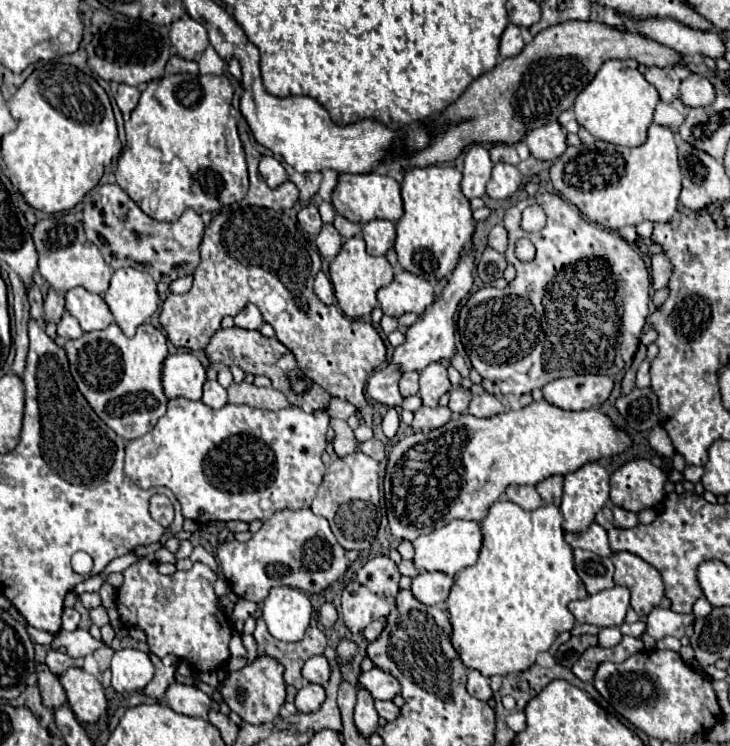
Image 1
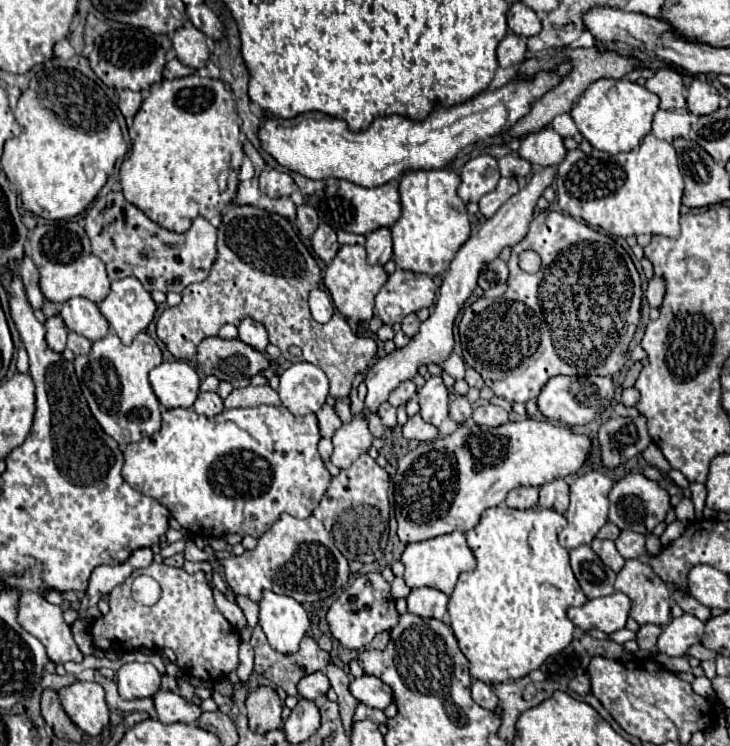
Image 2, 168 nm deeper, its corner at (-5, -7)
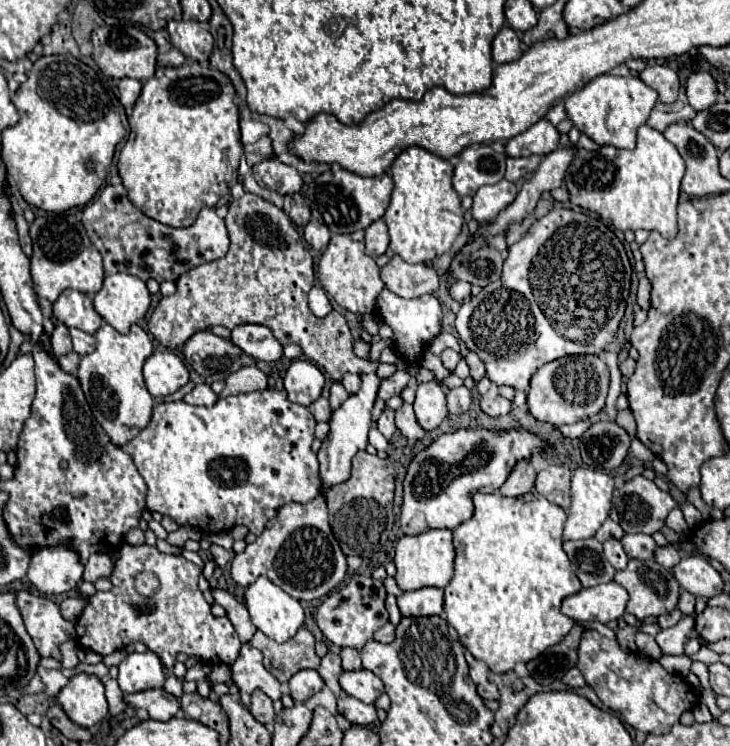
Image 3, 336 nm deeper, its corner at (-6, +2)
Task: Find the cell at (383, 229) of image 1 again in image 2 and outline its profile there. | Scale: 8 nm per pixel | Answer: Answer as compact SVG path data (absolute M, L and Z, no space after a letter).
M379 228L371 234L367 234L367 262L383 266L393 256L393 242L391 242L391 230Z

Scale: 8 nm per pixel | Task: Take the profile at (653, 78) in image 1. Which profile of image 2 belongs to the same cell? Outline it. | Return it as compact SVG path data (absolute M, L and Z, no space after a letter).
M669 68L657 70L655 76L647 80L645 88L659 96L659 100L661 100L659 106L663 110L673 110L673 108L683 108L685 106L683 80L675 70L669 70Z

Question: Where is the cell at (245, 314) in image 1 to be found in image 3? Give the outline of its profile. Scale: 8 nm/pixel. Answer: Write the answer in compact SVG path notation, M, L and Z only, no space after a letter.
M238 325L232 329L232 343L256 361L278 361L282 359L282 345L264 325Z

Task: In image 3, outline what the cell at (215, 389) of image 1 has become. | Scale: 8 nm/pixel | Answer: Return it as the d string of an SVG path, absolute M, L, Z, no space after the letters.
M196 385L190 393L184 395L184 401L188 405L204 405L204 407L212 407L216 403L218 395L214 395L214 391L210 389L210 385Z

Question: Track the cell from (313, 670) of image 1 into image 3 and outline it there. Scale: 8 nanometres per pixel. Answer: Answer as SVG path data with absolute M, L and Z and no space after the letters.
M304 669L304 671L294 673L292 679L288 681L288 685L290 685L290 697L294 701L304 703L306 699L310 699L314 693L318 693L324 687L324 681L316 671Z

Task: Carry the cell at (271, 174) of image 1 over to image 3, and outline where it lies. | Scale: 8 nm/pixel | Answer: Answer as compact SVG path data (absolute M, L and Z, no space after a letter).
M264 159L256 165L256 173L268 189L282 195L294 195L302 187L300 173L294 167L280 163L278 159Z

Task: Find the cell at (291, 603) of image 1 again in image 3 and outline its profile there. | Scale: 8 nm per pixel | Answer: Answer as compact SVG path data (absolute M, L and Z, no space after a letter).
M258 577L248 585L242 601L256 629L278 643L294 637L304 623L304 609L300 603L266 577Z

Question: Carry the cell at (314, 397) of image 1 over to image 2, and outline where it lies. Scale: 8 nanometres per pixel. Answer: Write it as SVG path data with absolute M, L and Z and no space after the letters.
M219 336L205 338L197 346L197 362L205 374L215 374L219 380L231 382L233 386L239 386L243 376L251 378L273 366L263 352L245 346L239 338L223 340Z

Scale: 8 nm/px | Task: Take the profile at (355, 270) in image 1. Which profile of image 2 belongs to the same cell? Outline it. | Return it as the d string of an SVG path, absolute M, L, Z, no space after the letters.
M355 244L355 246L341 246L337 256L333 258L333 262L327 266L325 272L325 288L329 290L333 304L337 306L337 310L351 322L359 324L359 322L369 322L373 318L373 308L375 308L375 294L381 290L381 286L387 282L387 272L381 266L371 266L367 264L367 256L365 256L365 248Z

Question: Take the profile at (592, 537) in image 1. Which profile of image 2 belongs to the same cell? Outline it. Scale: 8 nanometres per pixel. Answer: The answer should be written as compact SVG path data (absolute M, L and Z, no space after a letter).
M593 538L591 548L593 548L593 552L603 560L603 564L605 564L605 566L609 566L611 570L619 572L619 570L623 568L625 560L623 560L623 558L621 558L621 554L617 552L617 548L615 548L615 542L613 542L613 540L599 540L599 538Z

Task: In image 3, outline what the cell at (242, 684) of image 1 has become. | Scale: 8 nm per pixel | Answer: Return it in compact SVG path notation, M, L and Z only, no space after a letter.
M254 691L252 693L252 705L248 709L252 713L252 717L256 721L260 721L262 725L274 723L274 709L272 709L272 699L266 697L262 691Z

